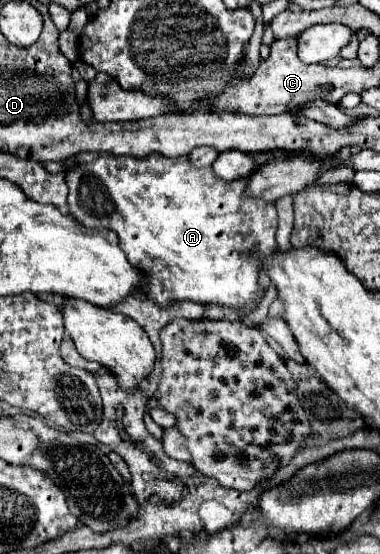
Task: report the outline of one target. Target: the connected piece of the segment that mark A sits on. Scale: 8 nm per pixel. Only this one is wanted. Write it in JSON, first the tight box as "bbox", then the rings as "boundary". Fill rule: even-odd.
{"bbox":[66,154,278,308],"boundary":[[[148,154],[146,158],[100,156],[94,162],[68,170],[66,184],[70,188],[70,216],[84,228],[108,228],[118,234],[120,248],[128,262],[146,274],[146,286],[140,286],[140,294],[148,296],[158,306],[190,300],[198,304],[244,308],[258,306],[264,298],[258,276],[262,262],[276,248],[278,216],[272,202],[244,196],[248,178],[226,182],[218,178],[210,166],[192,166],[188,156],[166,158],[162,154]],[[242,254],[248,254],[250,260],[244,260]]]}

